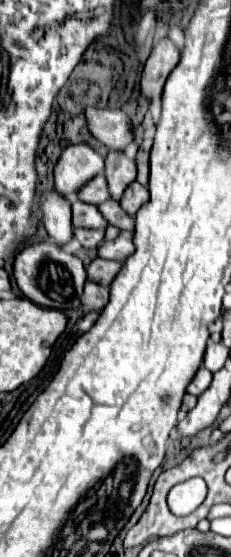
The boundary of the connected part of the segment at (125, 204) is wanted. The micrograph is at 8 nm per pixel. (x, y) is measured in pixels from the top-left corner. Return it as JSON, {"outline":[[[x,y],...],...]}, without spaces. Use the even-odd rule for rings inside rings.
{"outline":[[[132,182],[132,184],[124,190],[124,196],[122,196],[122,200],[120,200],[122,208],[124,208],[130,216],[134,216],[144,202],[148,202],[148,188],[142,186],[142,184],[138,184],[138,182]]]}

